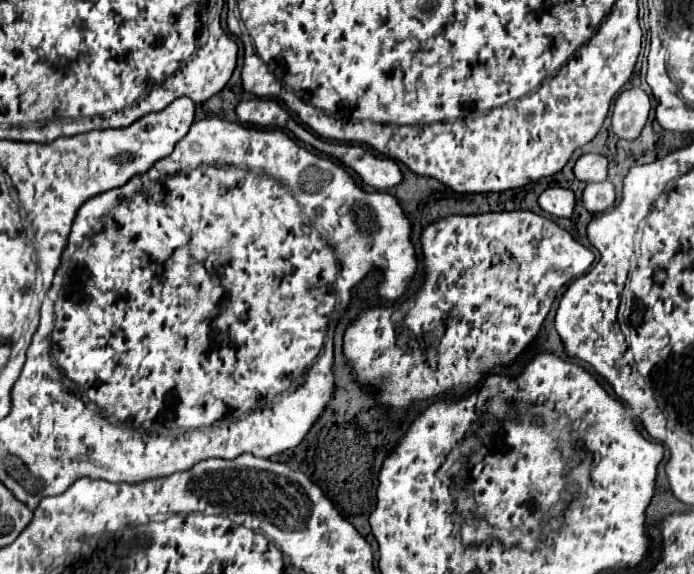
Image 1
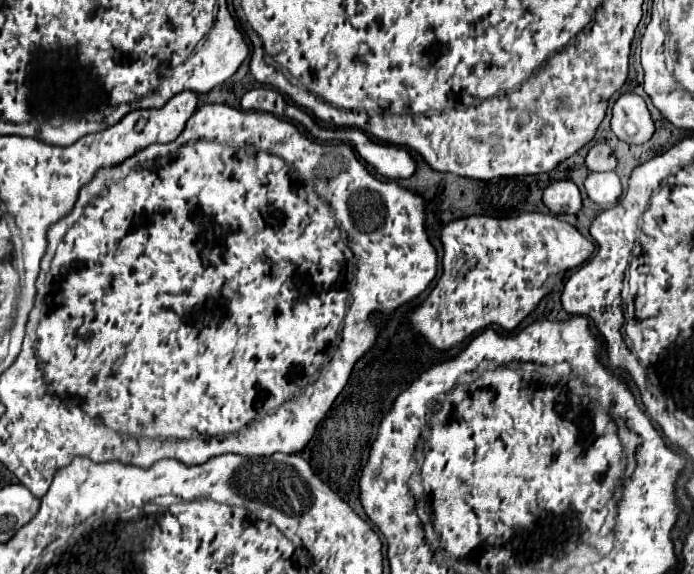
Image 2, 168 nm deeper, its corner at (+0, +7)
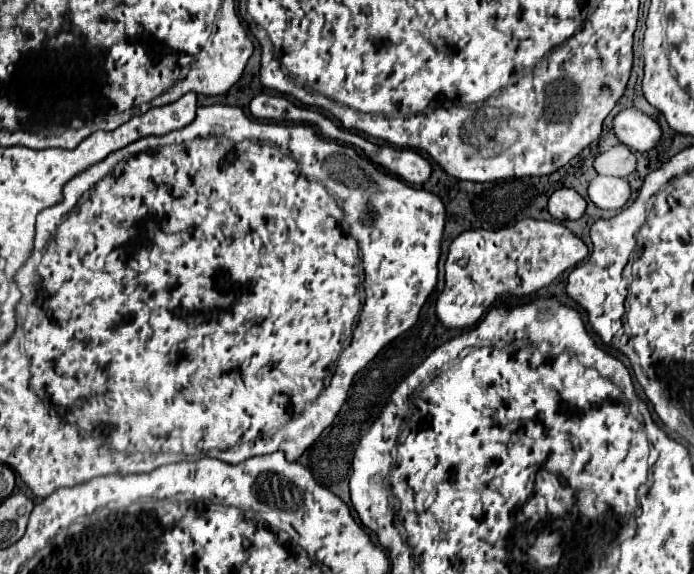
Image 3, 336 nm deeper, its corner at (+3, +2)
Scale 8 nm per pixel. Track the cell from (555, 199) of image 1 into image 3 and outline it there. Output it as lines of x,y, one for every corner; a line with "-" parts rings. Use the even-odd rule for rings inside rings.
559,188
549,198
549,214
557,220
577,220
585,212
587,202
571,188

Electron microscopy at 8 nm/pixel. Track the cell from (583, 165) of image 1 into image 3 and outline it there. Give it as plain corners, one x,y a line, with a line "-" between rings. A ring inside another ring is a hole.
615,146
603,154
599,154
593,162
597,174
605,176
629,176
635,170
635,154
625,146

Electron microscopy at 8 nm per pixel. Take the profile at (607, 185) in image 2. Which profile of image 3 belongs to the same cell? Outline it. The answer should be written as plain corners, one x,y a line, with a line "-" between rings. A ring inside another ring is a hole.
595,176
589,182
589,198
601,210
619,210
625,206
631,190
625,178

